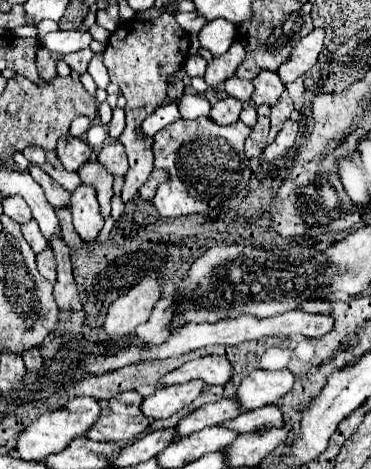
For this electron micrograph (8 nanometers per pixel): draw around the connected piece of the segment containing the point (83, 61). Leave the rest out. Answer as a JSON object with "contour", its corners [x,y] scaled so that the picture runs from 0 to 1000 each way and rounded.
{"contour":[[[218,104],[218,109],[202,109],[202,113],[175,117],[170,126],[175,126],[175,134],[181,134],[197,151],[229,156],[229,151],[235,151],[235,134],[245,130],[245,122],[251,122],[251,113],[245,113],[240,104]]]}

